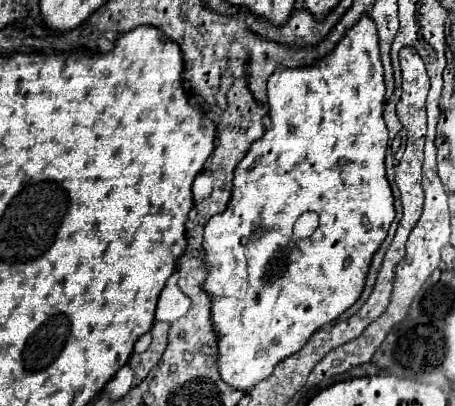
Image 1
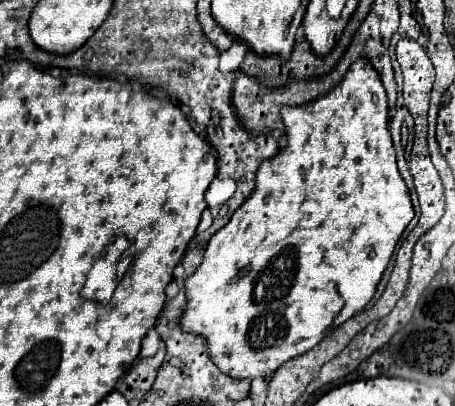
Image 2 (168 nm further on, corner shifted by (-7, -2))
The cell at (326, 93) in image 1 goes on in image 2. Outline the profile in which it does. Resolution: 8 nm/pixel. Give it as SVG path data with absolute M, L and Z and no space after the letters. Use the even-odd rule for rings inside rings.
M359 57L347 71L347 75L331 89L331 93L321 95L319 99L313 99L311 103L303 105L283 105L281 117L285 123L285 137L287 145L271 159L265 159L259 165L259 171L255 173L255 189L251 197L233 213L229 223L221 227L209 241L203 263L197 267L197 271L185 281L187 291L187 307L181 317L183 331L203 335L207 341L207 351L213 359L213 363L221 369L221 373L235 377L235 379L253 379L253 377L271 377L273 371L277 371L283 363L307 353L313 349L331 329L339 327L347 319L351 319L355 313L359 313L375 295L377 283L389 265L391 253L403 235L405 227L413 219L413 207L411 197L407 191L405 181L401 179L397 165L395 165L395 149L389 135L389 107L387 107L387 93L379 79L379 73L365 57Z

